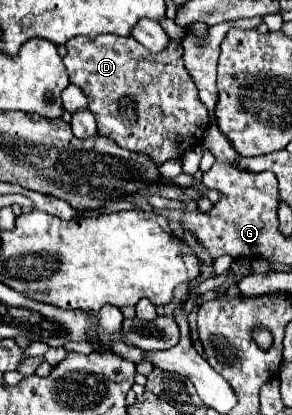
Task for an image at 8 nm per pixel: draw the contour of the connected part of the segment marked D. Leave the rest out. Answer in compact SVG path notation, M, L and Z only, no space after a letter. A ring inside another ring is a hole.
M74 37L66 43L66 49L68 55L64 57L64 65L68 69L70 83L80 87L88 97L88 109L96 119L100 135L112 139L122 149L148 155L158 167L164 161L180 159L190 147L196 147L202 141L208 127L208 111L198 99L198 91L190 75L188 79L172 79L174 69L170 69L166 63L154 61L156 55L138 45L132 37Z

